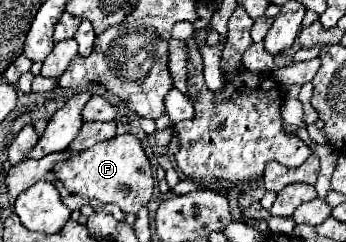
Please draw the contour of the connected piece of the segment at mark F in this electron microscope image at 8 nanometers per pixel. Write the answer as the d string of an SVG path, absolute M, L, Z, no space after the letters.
M115 135L113 139L99 141L95 147L89 147L81 153L71 153L67 149L61 153L65 153L67 159L59 161L53 167L53 173L71 195L113 203L125 215L137 213L153 195L153 171L135 135Z

